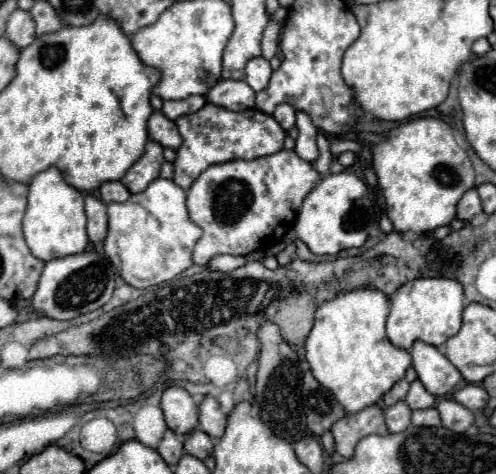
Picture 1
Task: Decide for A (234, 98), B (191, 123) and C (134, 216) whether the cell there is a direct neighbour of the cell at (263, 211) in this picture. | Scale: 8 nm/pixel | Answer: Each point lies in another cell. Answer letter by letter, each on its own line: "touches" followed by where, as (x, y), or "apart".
A: apart
B: touches (230, 161)
C: touches (195, 225)

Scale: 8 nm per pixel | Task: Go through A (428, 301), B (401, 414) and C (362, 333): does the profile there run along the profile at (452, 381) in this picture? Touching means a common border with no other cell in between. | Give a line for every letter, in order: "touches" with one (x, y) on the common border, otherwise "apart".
A: touches (425, 343)
B: apart
C: touches (410, 358)

